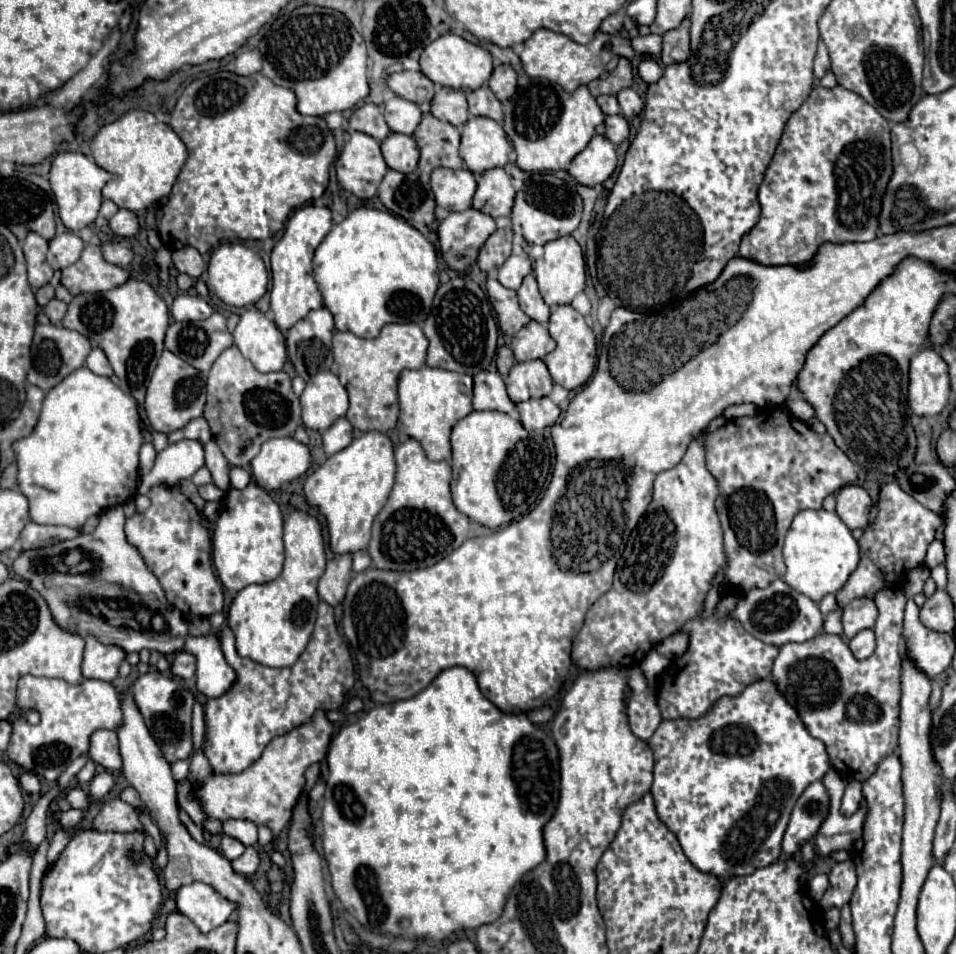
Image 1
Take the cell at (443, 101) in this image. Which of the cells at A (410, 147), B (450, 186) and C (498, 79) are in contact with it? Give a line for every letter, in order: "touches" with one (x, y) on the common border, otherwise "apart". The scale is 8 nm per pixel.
A: apart
B: apart
C: apart

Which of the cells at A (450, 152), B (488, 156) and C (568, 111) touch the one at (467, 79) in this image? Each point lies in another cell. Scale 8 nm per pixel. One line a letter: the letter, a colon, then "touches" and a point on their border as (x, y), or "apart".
A: apart
B: apart
C: apart

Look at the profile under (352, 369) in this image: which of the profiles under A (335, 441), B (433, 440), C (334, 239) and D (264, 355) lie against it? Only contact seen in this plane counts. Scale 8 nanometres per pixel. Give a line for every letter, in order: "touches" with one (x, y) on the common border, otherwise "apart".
A: touches (351, 424)
B: touches (397, 392)
C: touches (379, 332)
D: apart

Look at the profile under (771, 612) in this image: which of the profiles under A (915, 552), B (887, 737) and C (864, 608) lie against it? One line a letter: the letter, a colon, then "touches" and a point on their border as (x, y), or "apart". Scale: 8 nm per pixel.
A: touches (822, 623)
B: touches (801, 642)
C: apart

